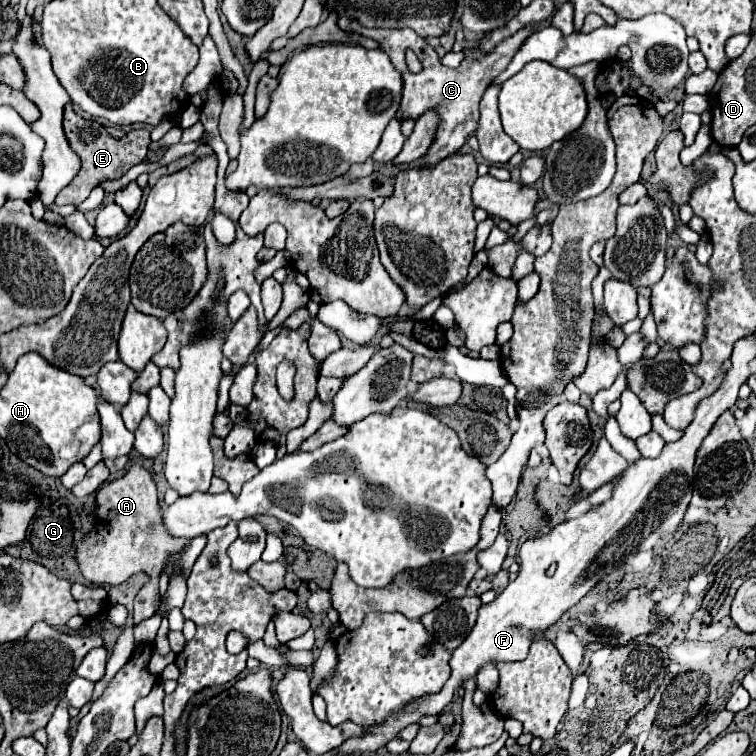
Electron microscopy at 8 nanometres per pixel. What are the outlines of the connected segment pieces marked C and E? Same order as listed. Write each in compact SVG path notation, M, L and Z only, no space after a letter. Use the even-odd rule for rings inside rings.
M346 15L340 17L338 25L344 31L354 31L354 33L360 33L360 35L366 35L366 37L374 39L380 45L380 49L384 49L390 55L390 59L392 59L394 67L400 71L402 83L404 83L404 87L402 87L402 103L400 103L400 109L396 113L398 119L406 119L406 117L418 119L428 109L438 109L442 119L448 119L448 131L438 131L436 133L434 141L432 141L432 145L430 145L430 149L428 149L428 153L424 157L424 165L434 165L440 159L456 153L464 145L468 135L476 133L476 127L478 127L478 103L482 99L482 93L508 67L510 59L514 57L514 51L518 51L518 47L522 47L526 37L530 37L530 33L532 33L530 27L520 29L514 37L508 37L506 41L502 41L490 55L472 57L470 49L466 49L466 59L462 61L462 65L458 69L450 69L450 67L444 67L440 63L438 53L426 43L426 39L418 36L408 27L370 30L362 27L360 23L354 23L354 19L346 19ZM408 47L414 49L414 53L418 55L418 59L420 59L420 63L424 67L418 75L412 75L408 71L406 63L404 63L404 51Z
M68 103L64 107L64 131L70 141L70 147L82 159L82 169L76 175L76 179L66 189L60 191L60 195L56 197L56 205L66 205L66 203L80 205L96 185L100 185L102 181L108 181L108 179L120 179L132 165L144 161L148 145L150 145L150 131L148 129L134 129L128 135L124 135L122 139L114 139L100 123L80 117L72 109L72 103Z

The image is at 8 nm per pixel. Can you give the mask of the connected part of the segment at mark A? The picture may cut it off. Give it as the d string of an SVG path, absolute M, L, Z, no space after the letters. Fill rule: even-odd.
M132 465L124 477L102 487L96 501L100 519L98 531L90 531L88 539L78 543L76 559L84 577L94 585L120 585L138 571L146 571L150 575L150 583L146 583L135 597L133 619L137 625L139 618L148 619L159 609L158 575L168 557L178 553L188 541L186 538L174 538L164 529L156 485L142 465Z

